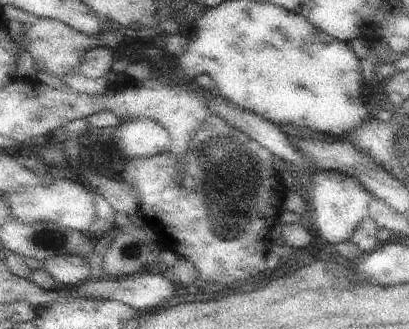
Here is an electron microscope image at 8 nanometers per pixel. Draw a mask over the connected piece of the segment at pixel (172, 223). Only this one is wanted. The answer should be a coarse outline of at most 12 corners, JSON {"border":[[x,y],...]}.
{"border":[[210,113],[190,152],[126,162],[146,224],[200,280],[266,270],[272,154]]}

